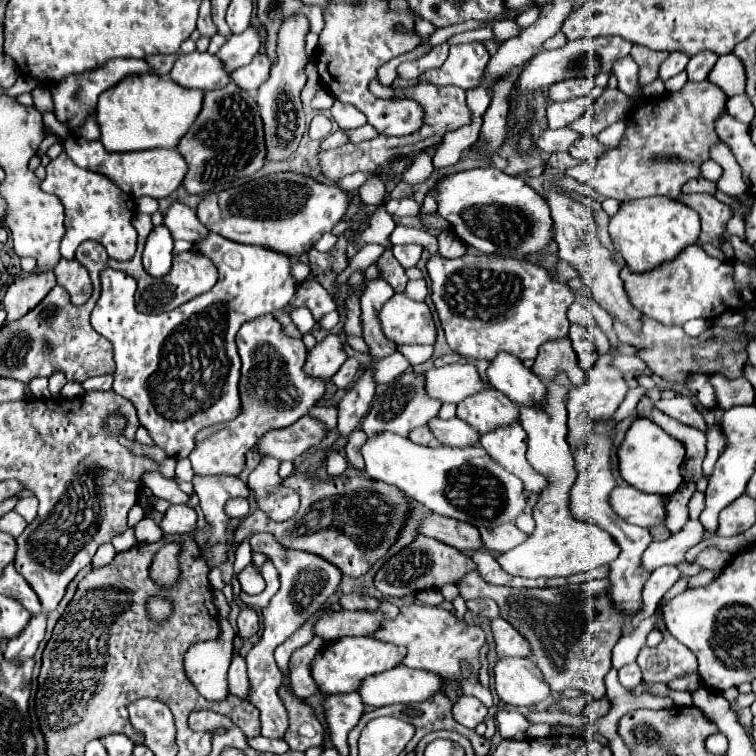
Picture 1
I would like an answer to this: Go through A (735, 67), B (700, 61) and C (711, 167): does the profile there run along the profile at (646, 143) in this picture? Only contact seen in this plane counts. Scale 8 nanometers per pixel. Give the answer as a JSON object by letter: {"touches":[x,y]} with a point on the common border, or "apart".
{"A":{"touches":[719,86]},"B":{"touches":[697,81]},"C":{"touches":[700,166]}}

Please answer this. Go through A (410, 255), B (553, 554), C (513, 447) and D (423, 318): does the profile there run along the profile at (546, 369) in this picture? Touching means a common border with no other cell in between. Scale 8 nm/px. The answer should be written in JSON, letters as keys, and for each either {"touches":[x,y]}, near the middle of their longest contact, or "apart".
{"A":"apart","B":{"touches":[566,377]},"C":"apart","D":"apart"}

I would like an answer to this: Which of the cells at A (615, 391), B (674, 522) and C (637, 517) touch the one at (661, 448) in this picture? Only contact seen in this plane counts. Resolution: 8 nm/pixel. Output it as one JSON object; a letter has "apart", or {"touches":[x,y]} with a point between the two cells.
{"A":"apart","B":{"touches":[676,490]},"C":{"touches":[647,491]}}

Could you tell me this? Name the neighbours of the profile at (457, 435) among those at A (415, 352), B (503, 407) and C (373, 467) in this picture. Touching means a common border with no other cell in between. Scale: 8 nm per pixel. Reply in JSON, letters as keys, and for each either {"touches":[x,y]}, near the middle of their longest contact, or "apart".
{"A":"apart","B":{"touches":[469,424]},"C":{"touches":[459,447]}}

